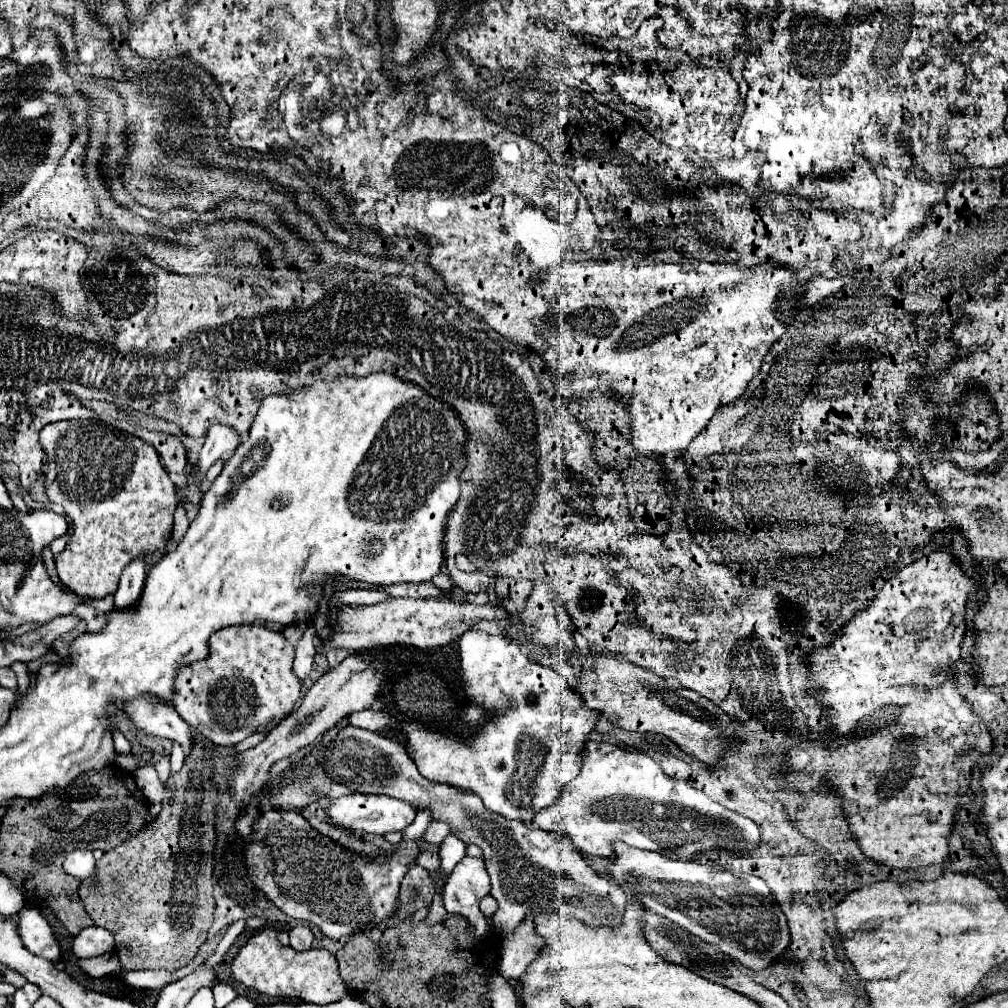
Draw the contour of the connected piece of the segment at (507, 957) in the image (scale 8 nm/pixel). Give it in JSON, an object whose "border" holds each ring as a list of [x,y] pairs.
{"border":[[[525,917],[525,921],[501,943],[497,971],[505,979],[517,979],[527,969],[527,963],[535,959],[541,945],[543,939],[535,935],[531,917]]]}

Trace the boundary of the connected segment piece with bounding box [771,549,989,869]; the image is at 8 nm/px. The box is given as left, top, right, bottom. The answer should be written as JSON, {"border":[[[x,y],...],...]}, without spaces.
{"border":[[[939,549],[937,553],[925,555],[919,561],[903,567],[901,571],[897,571],[887,583],[885,587],[879,591],[879,595],[875,595],[863,611],[855,613],[855,617],[851,617],[851,621],[847,621],[833,637],[833,641],[825,647],[815,647],[807,653],[807,667],[809,673],[813,677],[813,687],[815,689],[805,689],[801,691],[803,697],[811,697],[821,705],[821,715],[819,715],[819,723],[823,725],[823,731],[819,735],[819,739],[813,741],[803,741],[797,747],[793,747],[787,755],[785,755],[785,769],[771,769],[773,777],[777,777],[779,773],[783,773],[779,787],[791,793],[823,793],[823,791],[835,791],[841,797],[841,811],[845,821],[849,823],[851,835],[857,841],[859,849],[863,851],[863,855],[867,855],[871,861],[879,863],[879,865],[887,865],[893,869],[923,869],[929,865],[939,865],[947,859],[949,849],[947,849],[947,837],[951,835],[953,827],[955,827],[955,817],[953,817],[953,807],[957,805],[967,805],[971,803],[969,797],[961,795],[957,791],[957,779],[961,773],[971,773],[973,769],[973,761],[979,761],[979,755],[985,755],[985,745],[989,745],[989,735],[983,733],[983,723],[981,719],[973,713],[973,709],[963,701],[963,697],[959,697],[957,687],[953,685],[953,663],[959,659],[959,643],[963,639],[965,633],[965,625],[963,625],[963,615],[965,615],[965,601],[969,597],[969,593],[973,593],[977,589],[977,583],[973,579],[969,579],[961,567],[957,565],[957,561],[951,557],[951,553],[947,549]]]}

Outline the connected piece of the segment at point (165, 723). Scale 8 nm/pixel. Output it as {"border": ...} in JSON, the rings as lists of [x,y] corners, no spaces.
{"border":[[[147,695],[137,697],[125,705],[127,715],[133,719],[133,723],[149,733],[149,735],[159,735],[165,739],[171,739],[179,743],[185,751],[193,747],[193,731],[191,727],[179,717],[179,713],[165,703],[157,703],[153,699],[147,699]]]}

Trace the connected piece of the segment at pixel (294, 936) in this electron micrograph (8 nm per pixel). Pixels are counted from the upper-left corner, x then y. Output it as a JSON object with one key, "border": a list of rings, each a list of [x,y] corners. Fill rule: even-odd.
{"border":[[[297,925],[289,931],[289,937],[291,937],[291,947],[297,949],[297,951],[305,951],[311,947],[313,943],[313,933],[307,925]]]}

